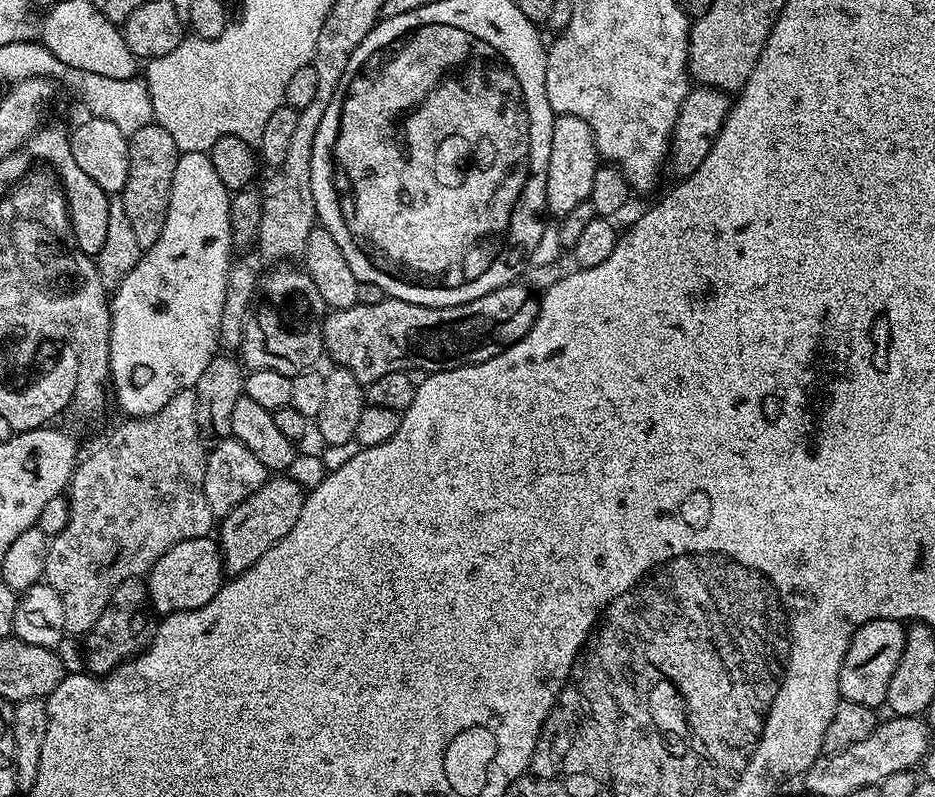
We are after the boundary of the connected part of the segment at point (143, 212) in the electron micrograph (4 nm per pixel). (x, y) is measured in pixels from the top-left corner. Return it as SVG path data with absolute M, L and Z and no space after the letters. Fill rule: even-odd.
M154 122L128 136L128 149L130 174L126 174L126 186L118 199L122 206L126 206L126 218L130 218L130 227L134 229L138 246L141 250L147 250L158 242L158 234L162 234L162 226L166 226L174 166L182 153L174 146L174 138L170 138L170 134Z

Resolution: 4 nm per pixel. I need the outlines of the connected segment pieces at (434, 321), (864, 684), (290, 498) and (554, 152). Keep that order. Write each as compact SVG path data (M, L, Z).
M510 282L505 288L496 288L490 294L482 294L482 298L474 298L470 302L462 302L458 306L442 306L435 308L434 306L418 306L410 302L402 302L401 300L393 300L385 298L382 302L374 302L374 306L366 306L365 304L356 304L352 308L337 308L329 311L324 317L324 350L327 359L332 359L333 365L350 370L350 374L354 374L354 378L358 378L358 382L367 386L370 382L374 382L374 378L382 378L382 374L390 374L391 372L409 372L412 368L421 368L429 374L433 372L445 372L446 370L454 370L462 366L470 366L478 362L486 362L490 358L497 356L504 348L514 346L514 342L518 342L526 333L534 326L536 315L540 309L539 303L532 300L533 293L527 287Z
M871 620L856 631L840 671L840 694L843 699L874 709L884 704L890 678L894 678L894 670L898 670L898 662L902 658L905 631L905 625L898 620Z
M276 474L264 481L262 487L254 490L234 510L230 510L228 515L223 517L218 524L220 536L218 543L220 546L220 556L224 559L224 571L228 574L239 574L250 570L266 550L270 550L298 522L298 514L302 514L306 489L298 482L294 482L287 474Z
M556 116L552 121L552 133L550 134L550 162L546 170L546 208L552 212L556 218L563 218L574 210L582 202L590 199L594 190L594 174L602 167L602 157L600 151L596 149L594 134L586 122L577 116Z

